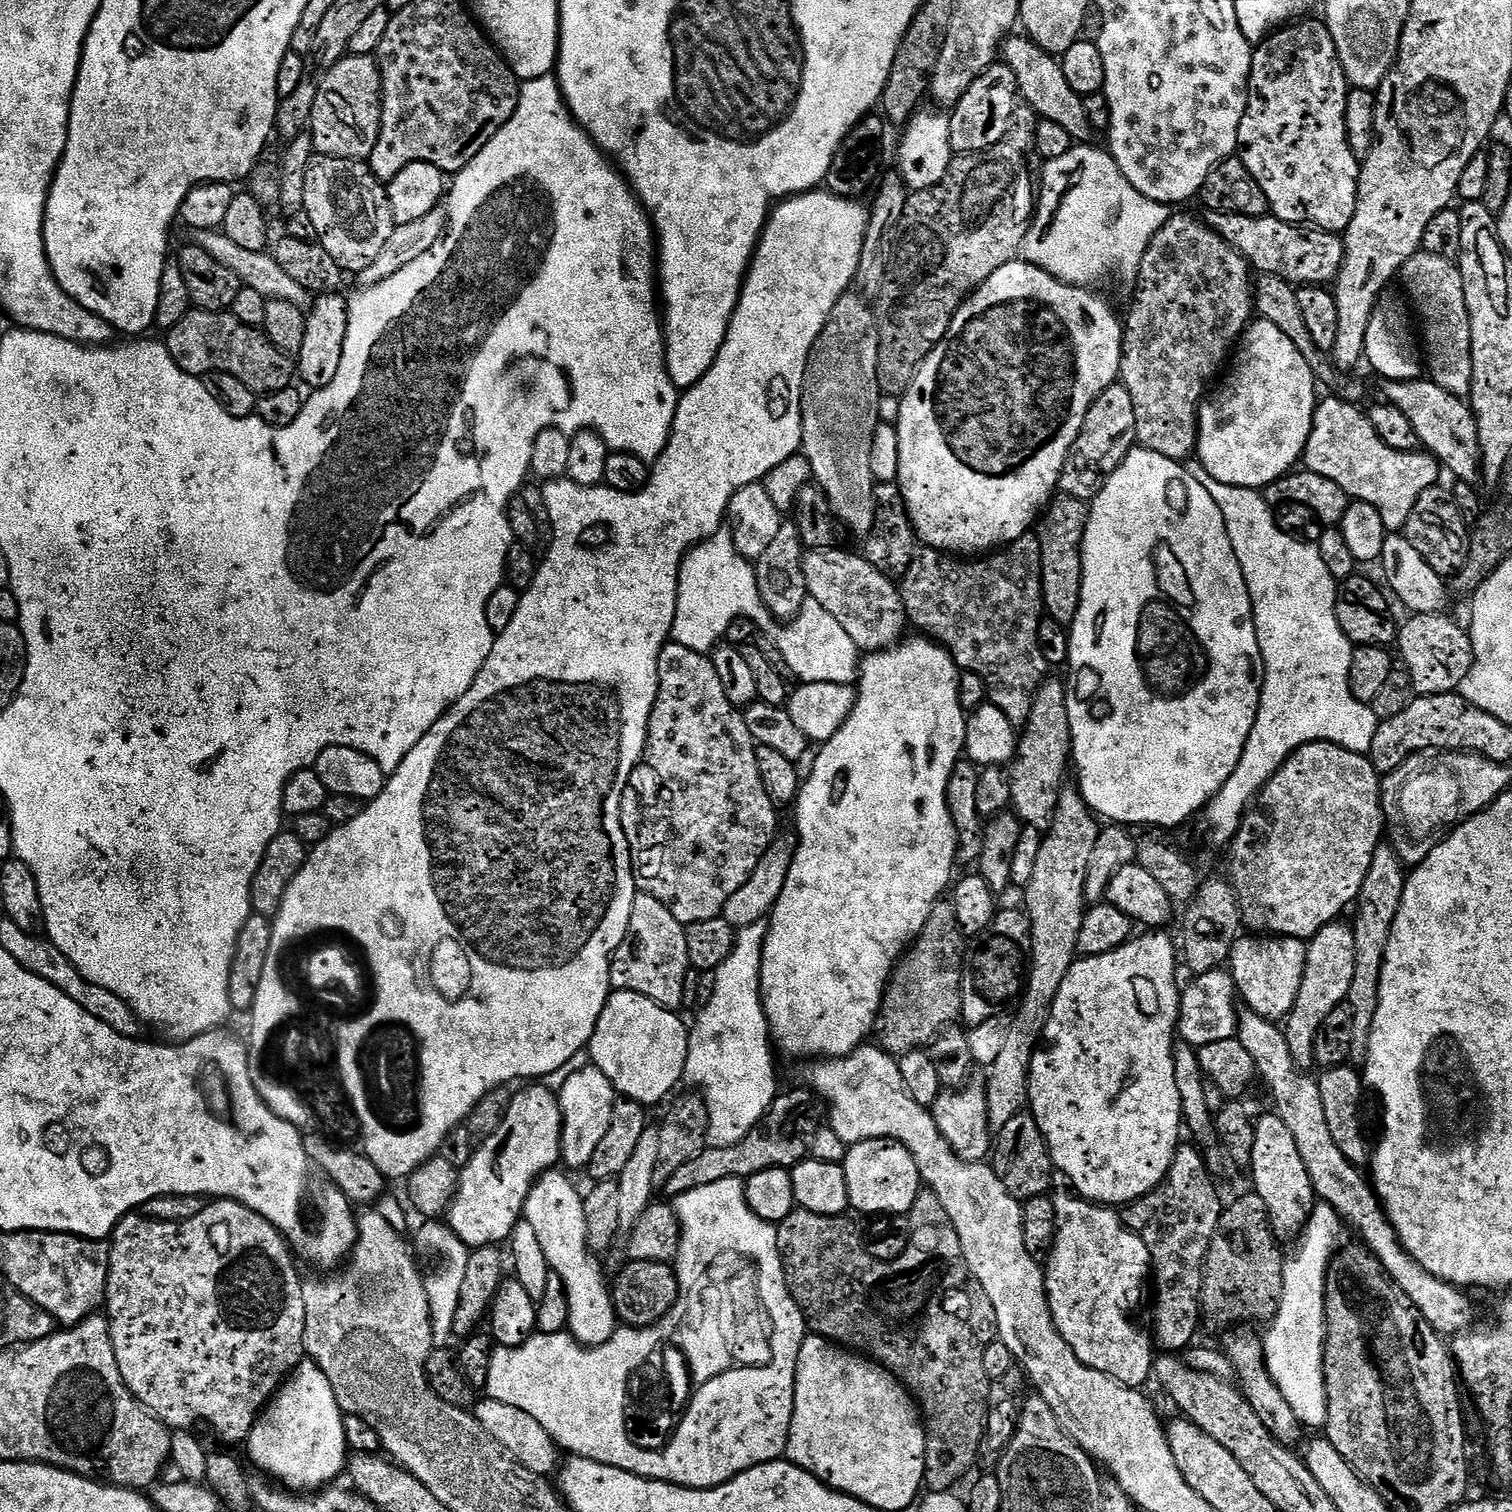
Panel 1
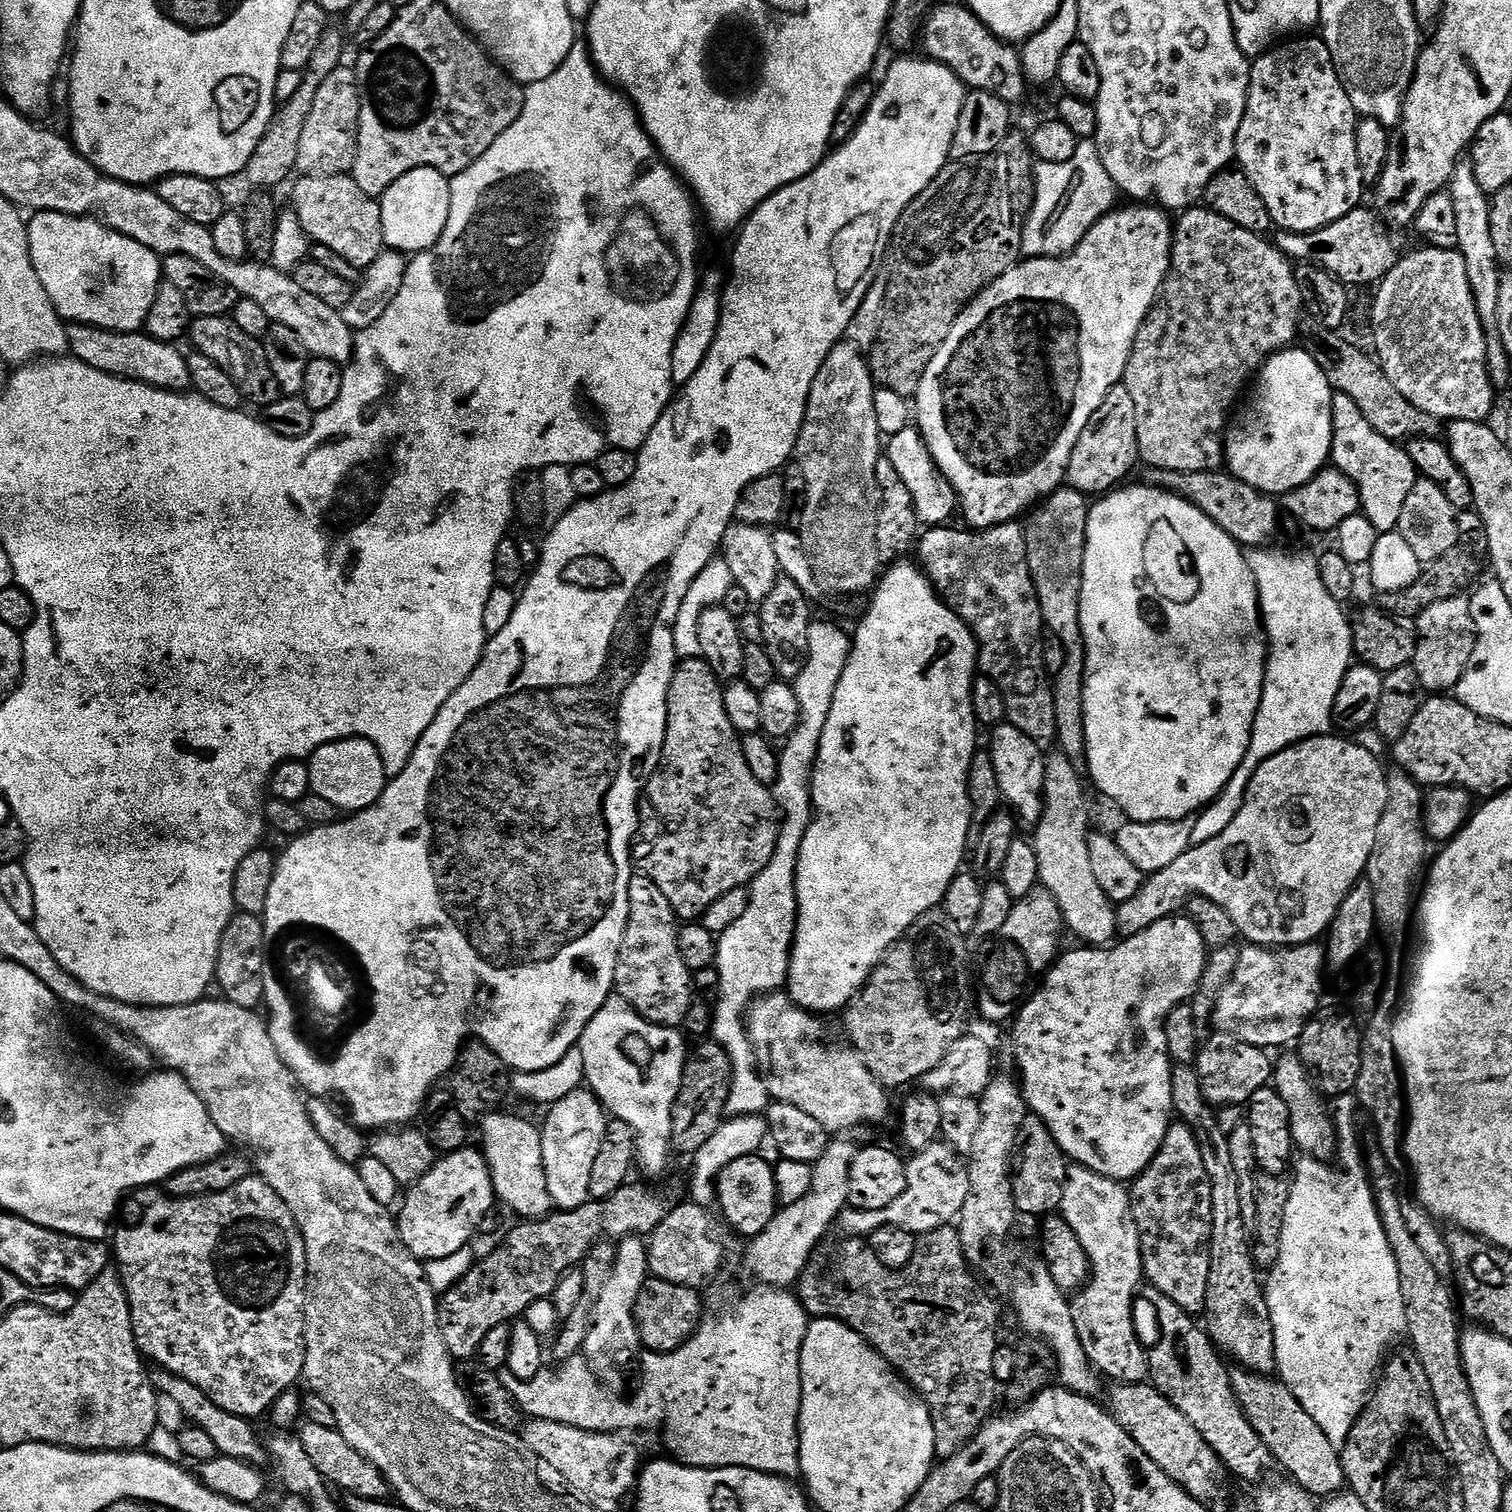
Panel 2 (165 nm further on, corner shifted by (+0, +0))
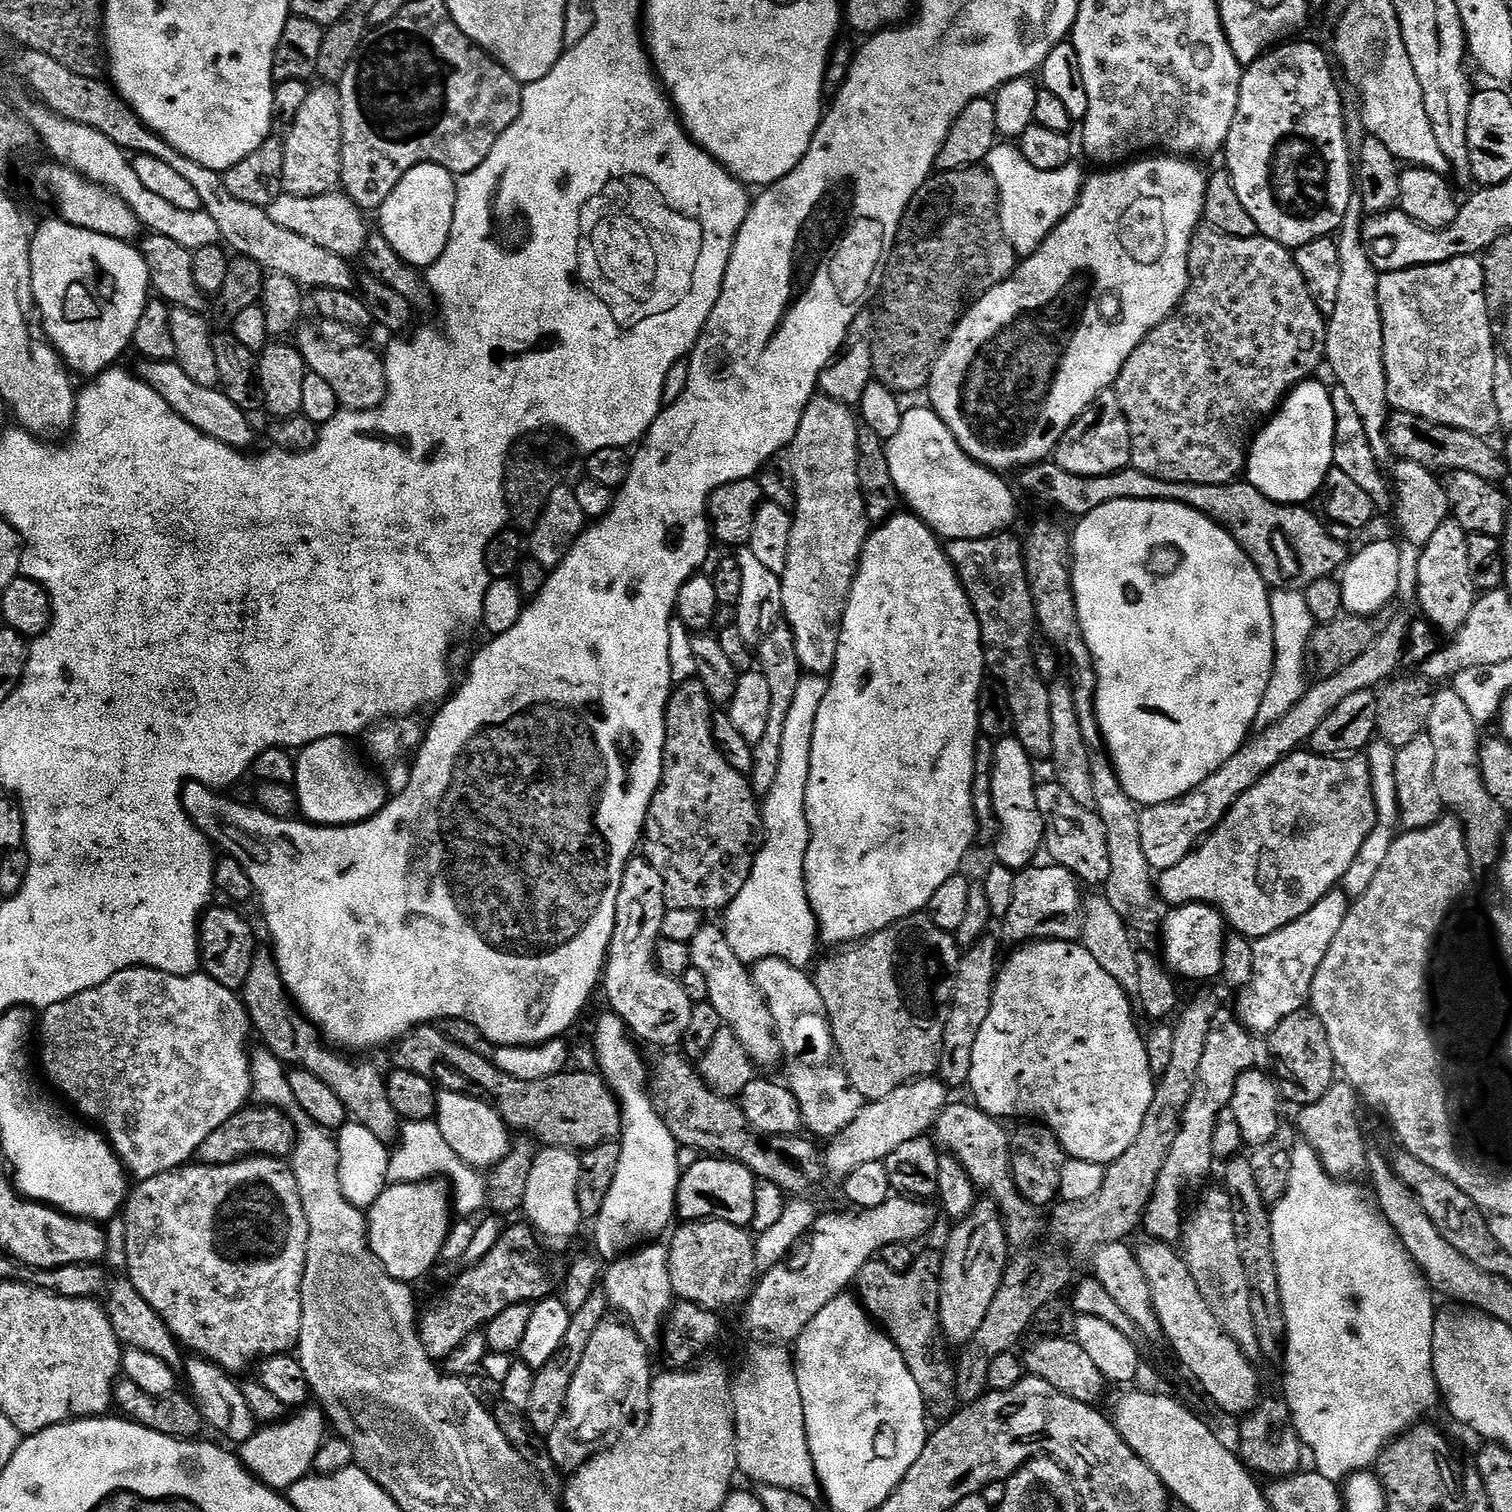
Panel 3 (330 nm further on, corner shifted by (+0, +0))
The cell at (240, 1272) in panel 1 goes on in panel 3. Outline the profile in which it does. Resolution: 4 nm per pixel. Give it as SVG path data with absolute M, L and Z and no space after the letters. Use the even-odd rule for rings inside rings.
M248 1156L233 1164L201 1164L189 1162L182 1168L158 1174L154 1178L139 1181L129 1191L122 1209L122 1219L126 1222L126 1258L128 1267L126 1278L154 1306L154 1310L166 1322L172 1335L180 1341L189 1353L203 1356L225 1368L229 1374L244 1372L248 1367L264 1359L265 1356L288 1354L299 1345L302 1330L302 1278L306 1270L306 1250L308 1249L308 1223L302 1198L298 1194L298 1182L291 1167L283 1159L274 1156Z

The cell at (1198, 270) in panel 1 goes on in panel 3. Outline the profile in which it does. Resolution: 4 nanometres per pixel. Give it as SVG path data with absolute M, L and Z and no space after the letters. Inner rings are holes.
M1207 226L1197 228L1188 251L1188 288L1180 300L1179 308L1157 328L1150 330L1150 334L1146 334L1146 338L1136 347L1134 354L1126 358L1114 385L1114 390L1118 394L1118 402L1122 402L1122 410L1130 426L1131 467L1142 470L1142 474L1150 474L1166 482L1190 482L1191 484L1218 486L1239 481L1248 462L1250 437L1284 403L1284 397L1291 389L1317 375L1316 371L1319 370L1320 364L1322 368L1326 360L1327 337L1326 318L1318 310L1318 306L1314 306L1314 298L1310 298L1306 278L1302 278L1302 270L1298 270L1296 257L1289 249L1259 234L1250 238L1234 238L1222 234L1217 228Z

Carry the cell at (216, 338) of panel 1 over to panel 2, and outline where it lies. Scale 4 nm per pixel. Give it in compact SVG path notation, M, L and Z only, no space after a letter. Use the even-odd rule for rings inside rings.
M197 316L189 323L187 339L192 340L192 348L206 354L210 362L222 366L230 378L234 378L234 386L244 395L249 405L265 406L278 400L282 393L278 386L278 378L274 378L274 370L270 370L270 361L266 358L263 343L257 337L246 334L227 316Z

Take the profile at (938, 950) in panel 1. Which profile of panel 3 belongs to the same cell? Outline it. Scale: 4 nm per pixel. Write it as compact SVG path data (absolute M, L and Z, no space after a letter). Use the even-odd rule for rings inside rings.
M927 914L907 916L889 928L881 932L875 932L873 936L867 936L855 946L845 947L843 950L836 950L833 956L828 956L820 965L815 965L814 979L818 990L821 992L824 1003L824 1016L827 1017L829 1026L832 1028L833 1042L838 1056L845 1060L842 1065L843 1071L847 1073L848 1080L854 1084L854 1089L864 1096L865 1101L881 1100L886 1098L894 1090L898 1090L903 1084L907 1084L917 1078L928 1078L937 1071L940 1058L940 1043L944 1037L944 1023L948 1020L948 1010L952 998L952 992L956 988L956 971L960 965L961 949L956 946L956 938L953 933L946 930L938 930L934 922Z

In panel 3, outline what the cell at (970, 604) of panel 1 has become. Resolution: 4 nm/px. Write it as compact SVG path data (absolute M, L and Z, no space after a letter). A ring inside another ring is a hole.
M1012 534L987 536L977 540L949 540L948 561L964 587L974 614L980 623L980 643L984 645L984 663L991 679L1004 687L1014 718L1014 739L1033 758L1051 757L1054 726L1050 726L1049 685L1044 684L1032 661L1032 635L1037 635L1036 607L1028 585L1024 549Z

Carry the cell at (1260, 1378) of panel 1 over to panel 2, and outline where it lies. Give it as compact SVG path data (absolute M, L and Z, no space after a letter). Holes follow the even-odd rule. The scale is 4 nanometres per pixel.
M1175 1065L1171 1074L1171 1104L1175 1115L1187 1124L1195 1134L1201 1151L1202 1162L1205 1163L1206 1174L1210 1177L1211 1188L1211 1260L1209 1285L1206 1292L1204 1321L1206 1331L1219 1351L1234 1358L1239 1367L1260 1375L1273 1373L1276 1367L1276 1343L1274 1342L1272 1306L1267 1300L1259 1271L1253 1262L1250 1230L1242 1218L1241 1192L1238 1174L1235 1173L1234 1162L1231 1161L1231 1151L1228 1135L1222 1132L1218 1124L1213 1105L1202 1094L1201 1082L1191 1065Z

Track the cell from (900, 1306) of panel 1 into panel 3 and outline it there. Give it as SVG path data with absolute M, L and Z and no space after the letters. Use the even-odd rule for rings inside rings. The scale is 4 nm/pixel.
M928 1252L925 1256L917 1255L910 1270L895 1272L878 1258L873 1258L856 1275L854 1292L864 1311L892 1339L894 1346L898 1346L925 1401L931 1402L931 1415L943 1422L958 1411L958 1404L952 1398L940 1400L944 1396L944 1383L950 1380L949 1349L940 1330L940 1262L941 1257L937 1253L935 1256ZM932 1400L936 1401L932 1404Z

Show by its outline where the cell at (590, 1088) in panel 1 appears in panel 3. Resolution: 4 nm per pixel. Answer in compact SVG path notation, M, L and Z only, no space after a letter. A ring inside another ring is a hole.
M541 1147L533 1160L533 1169L526 1187L524 1207L522 1209L527 1223L541 1237L549 1236L552 1240L568 1240L580 1228L582 1217L578 1206L578 1174L580 1173L580 1156L571 1148Z

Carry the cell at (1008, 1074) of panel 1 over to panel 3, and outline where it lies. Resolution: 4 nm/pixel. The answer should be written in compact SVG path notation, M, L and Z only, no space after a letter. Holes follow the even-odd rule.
M988 1198L977 1199L968 1216L957 1219L952 1226L940 1262L940 1330L949 1345L964 1346L978 1334L978 1326L982 1326L982 1318L986 1318L998 1286L1004 1283L1010 1245L1004 1217Z

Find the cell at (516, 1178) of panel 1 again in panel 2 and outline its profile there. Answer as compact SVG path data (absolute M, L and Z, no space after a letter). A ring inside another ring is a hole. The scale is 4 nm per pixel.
M472 1146L459 1148L456 1152L441 1155L436 1164L417 1184L407 1189L408 1197L398 1211L400 1240L414 1254L416 1259L427 1262L447 1258L472 1244L472 1235L480 1228L484 1215L497 1203L496 1191L492 1188L492 1175L483 1151L472 1149Z

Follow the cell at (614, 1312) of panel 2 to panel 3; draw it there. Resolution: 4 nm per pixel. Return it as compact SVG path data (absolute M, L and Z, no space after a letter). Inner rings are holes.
M605 1318L594 1330L594 1338L590 1338L590 1346L586 1346L586 1354L582 1354L582 1362L578 1366L578 1374L574 1374L574 1382L570 1382L570 1390L566 1398L564 1416L554 1426L552 1432L547 1433L546 1451L556 1467L560 1470L572 1470L581 1463L580 1447L583 1444L596 1444L603 1436L616 1432L627 1420L636 1415L647 1413L652 1403L652 1378L654 1369L648 1361L649 1347L641 1340L631 1324L619 1319Z

